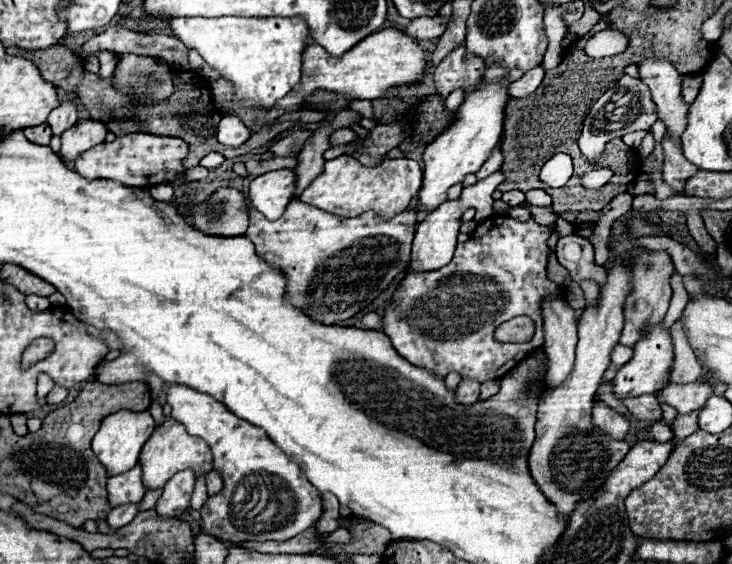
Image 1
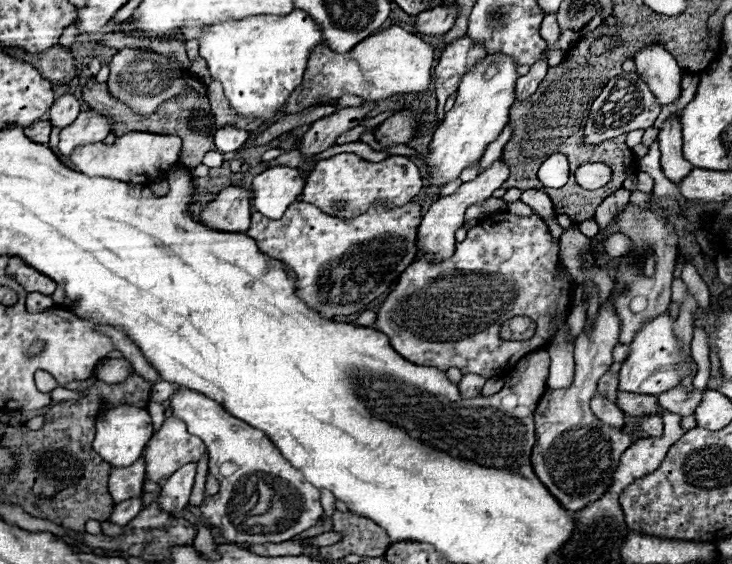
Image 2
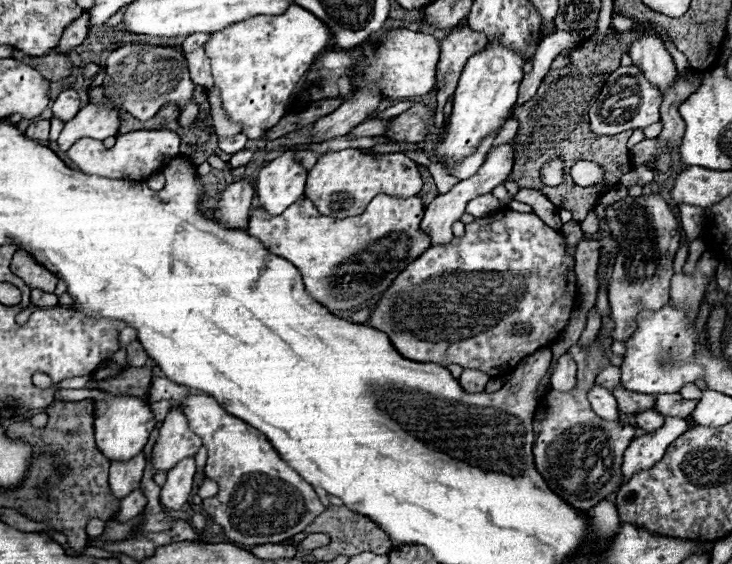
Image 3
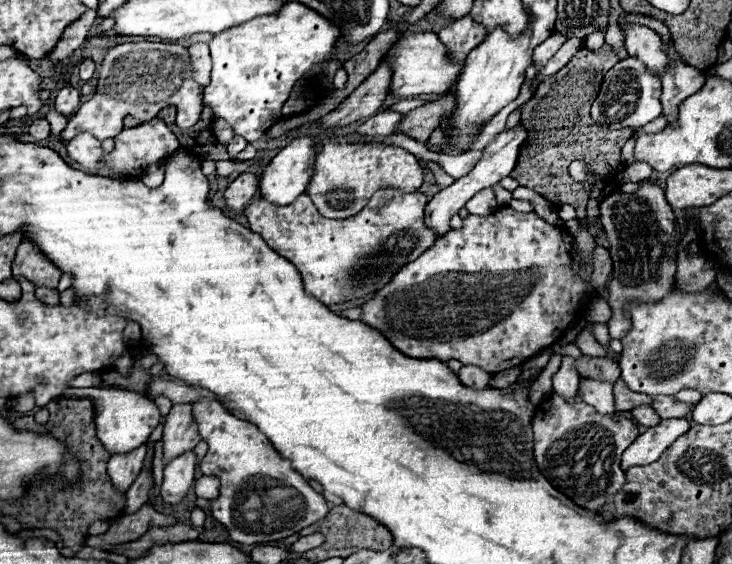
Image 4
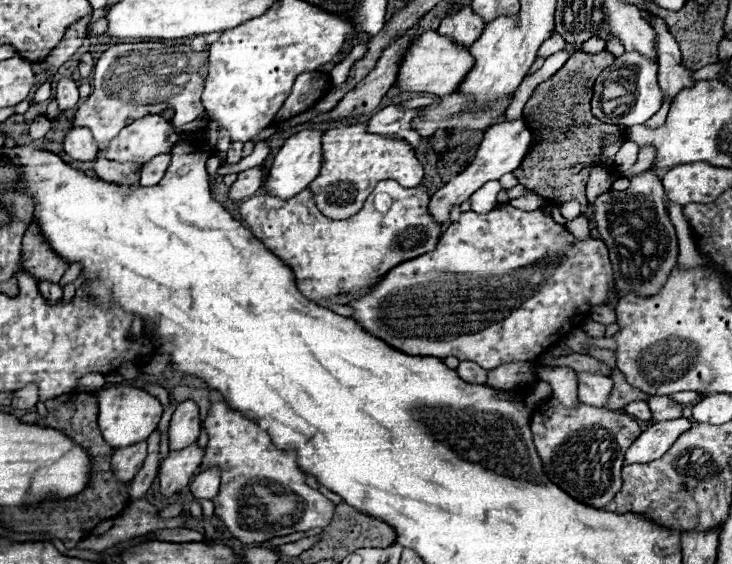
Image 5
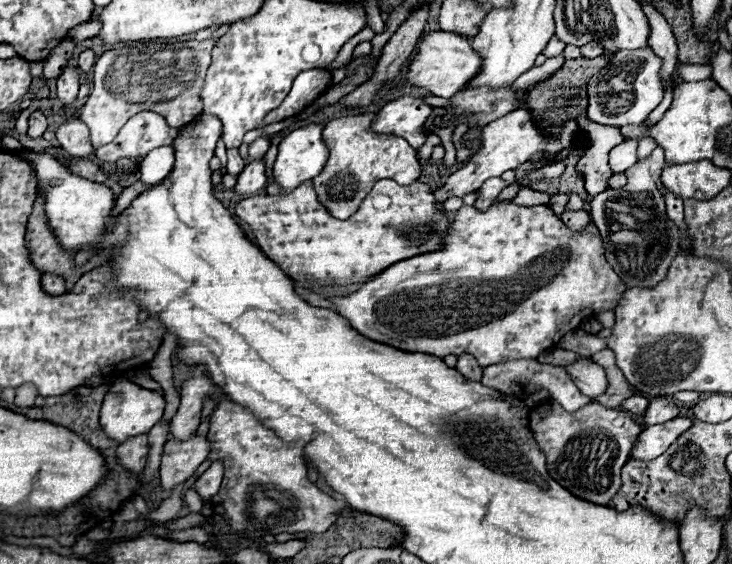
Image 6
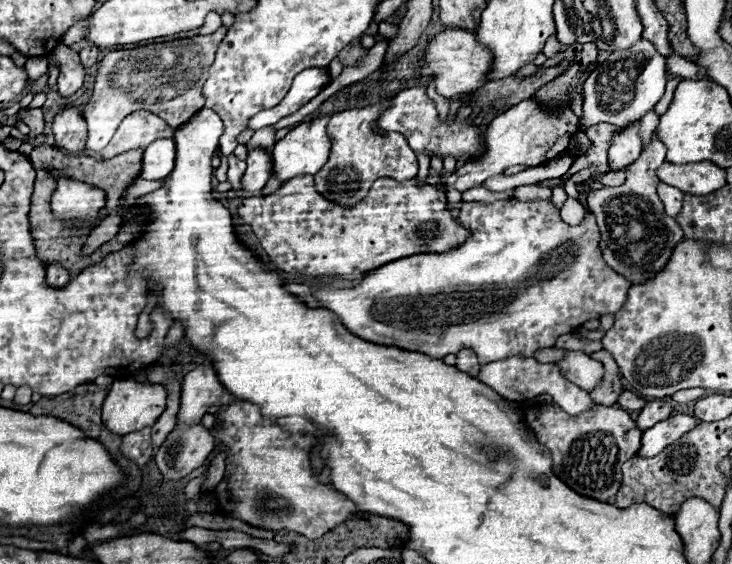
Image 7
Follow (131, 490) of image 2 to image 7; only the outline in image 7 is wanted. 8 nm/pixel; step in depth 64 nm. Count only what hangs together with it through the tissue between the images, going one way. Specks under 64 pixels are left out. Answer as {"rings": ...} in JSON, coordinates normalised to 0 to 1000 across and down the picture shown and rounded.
{"rings":[[[205,759],[169,770],[164,798],[167,798],[167,805],[172,805],[172,812],[183,816],[189,826],[197,826],[208,812],[208,766],[205,766]]]}

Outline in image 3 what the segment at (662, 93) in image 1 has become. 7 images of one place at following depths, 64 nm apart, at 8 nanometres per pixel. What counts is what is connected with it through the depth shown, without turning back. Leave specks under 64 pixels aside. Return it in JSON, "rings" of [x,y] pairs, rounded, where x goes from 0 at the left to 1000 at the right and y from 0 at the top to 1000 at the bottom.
{"rings":[[[877,60],[869,74],[863,74],[858,96],[863,99],[863,110],[877,121],[883,138],[888,138],[888,145],[893,145],[904,163],[910,163],[915,138],[923,131],[923,117],[904,71],[891,60]]]}

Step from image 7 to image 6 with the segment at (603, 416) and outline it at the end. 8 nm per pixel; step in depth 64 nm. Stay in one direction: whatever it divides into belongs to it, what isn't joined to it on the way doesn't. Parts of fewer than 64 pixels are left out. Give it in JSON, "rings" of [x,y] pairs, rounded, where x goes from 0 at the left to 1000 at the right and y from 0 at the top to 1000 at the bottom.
{"rings":[[[760,713],[735,716],[724,730],[724,759],[749,812],[749,840],[784,879],[811,894],[831,894],[847,869],[847,830],[858,819],[877,766],[877,755],[855,727],[828,727],[817,713],[806,713],[784,734],[776,734]]]}

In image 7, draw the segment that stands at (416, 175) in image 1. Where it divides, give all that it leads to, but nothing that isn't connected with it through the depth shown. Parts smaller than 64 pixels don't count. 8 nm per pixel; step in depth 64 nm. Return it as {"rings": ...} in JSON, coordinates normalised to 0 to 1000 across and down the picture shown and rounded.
{"rings":[[[536,174],[519,177],[497,191],[478,191],[462,199],[448,216],[448,238],[454,245],[454,270],[443,298],[429,312],[432,337],[462,362],[484,362],[495,355],[508,323],[516,316],[538,316],[546,323],[563,319],[571,309],[568,273],[560,266],[555,245],[541,234],[527,234],[514,223],[514,213],[533,191]]]}

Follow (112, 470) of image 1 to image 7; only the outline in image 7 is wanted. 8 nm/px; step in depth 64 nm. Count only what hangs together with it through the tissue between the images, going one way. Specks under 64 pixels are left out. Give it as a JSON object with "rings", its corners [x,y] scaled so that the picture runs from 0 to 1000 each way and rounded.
{"rings":[[[183,670],[158,674],[150,684],[150,695],[142,709],[139,748],[156,770],[175,770],[175,766],[208,755],[213,741],[224,730],[224,723],[227,723],[227,688],[221,681],[194,681],[194,677],[186,677]]]}

